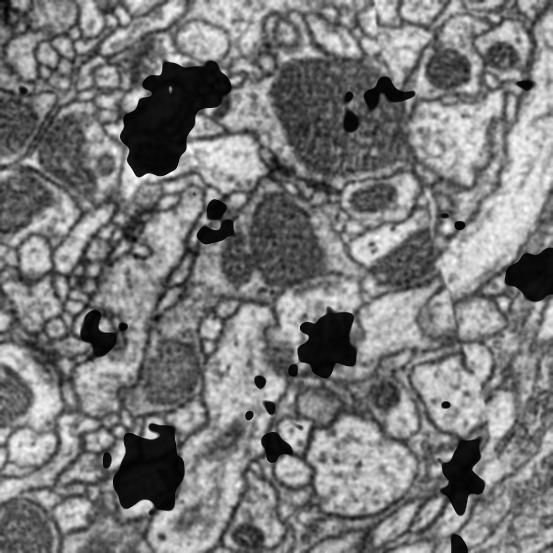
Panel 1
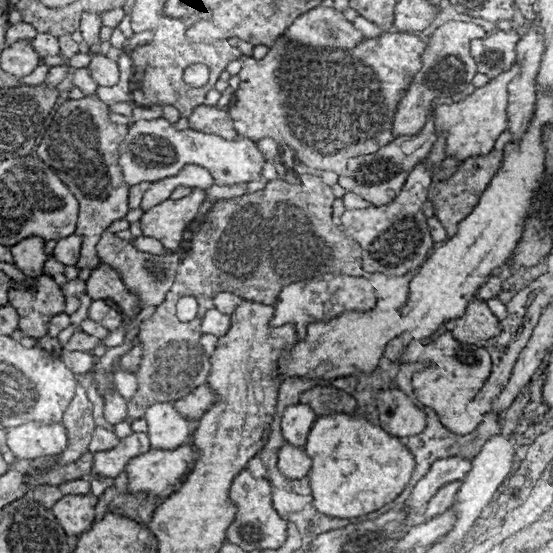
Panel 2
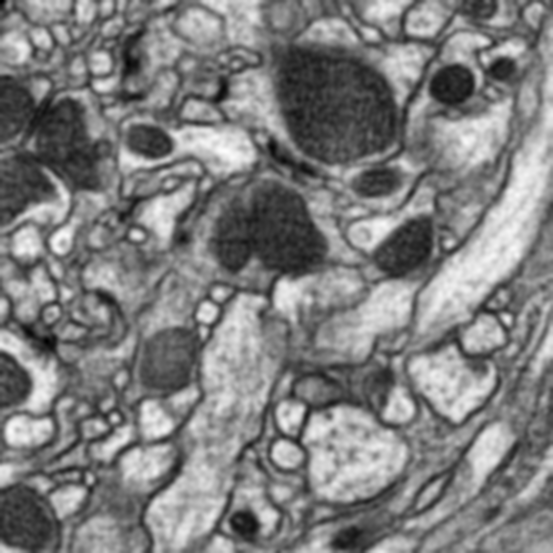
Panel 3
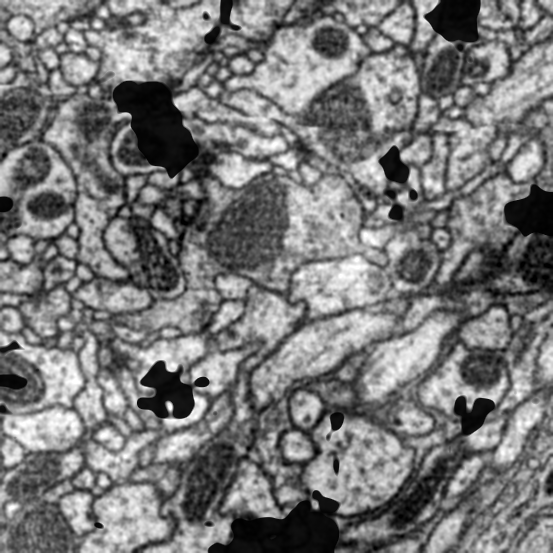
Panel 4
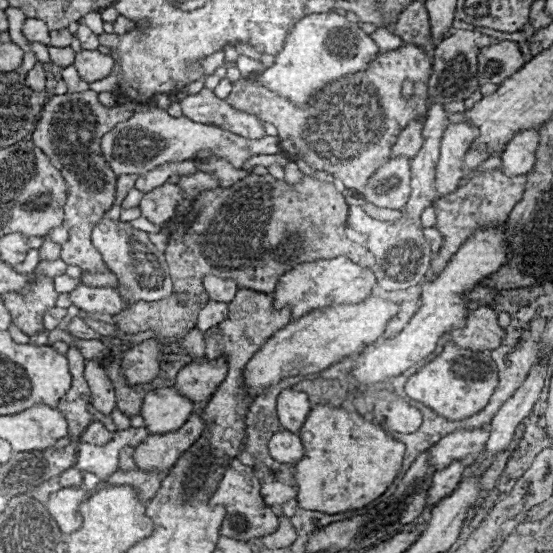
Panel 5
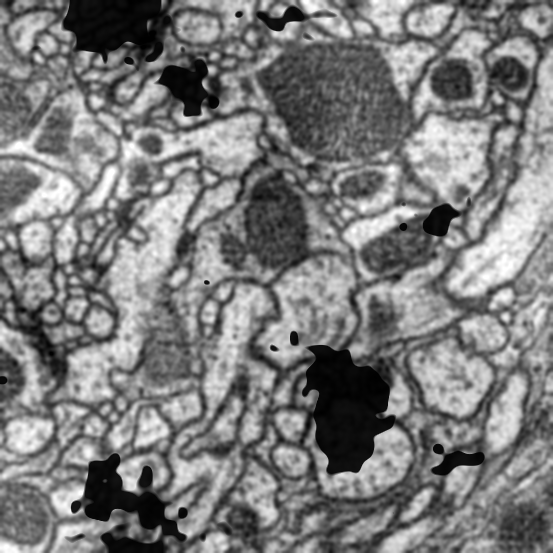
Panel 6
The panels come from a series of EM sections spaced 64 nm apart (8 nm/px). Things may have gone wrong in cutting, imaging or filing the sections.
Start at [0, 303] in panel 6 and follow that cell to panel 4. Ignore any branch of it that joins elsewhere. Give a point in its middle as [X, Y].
[11, 320]

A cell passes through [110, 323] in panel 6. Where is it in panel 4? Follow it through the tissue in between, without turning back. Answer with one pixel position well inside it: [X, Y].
[117, 298]

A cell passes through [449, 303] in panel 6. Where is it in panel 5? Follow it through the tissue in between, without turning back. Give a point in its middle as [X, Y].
[306, 347]

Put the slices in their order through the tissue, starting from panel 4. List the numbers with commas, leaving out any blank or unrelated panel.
4, 5, 2, 3, 1, 6

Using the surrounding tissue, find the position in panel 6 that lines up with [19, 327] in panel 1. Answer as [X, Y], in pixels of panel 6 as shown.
[15, 312]

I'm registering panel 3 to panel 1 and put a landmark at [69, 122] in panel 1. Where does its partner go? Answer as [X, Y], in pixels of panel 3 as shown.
[65, 107]

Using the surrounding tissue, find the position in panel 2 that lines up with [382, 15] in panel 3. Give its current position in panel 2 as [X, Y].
[375, 5]

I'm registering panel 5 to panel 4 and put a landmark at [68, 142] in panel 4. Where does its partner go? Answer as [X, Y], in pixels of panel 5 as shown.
[56, 141]

